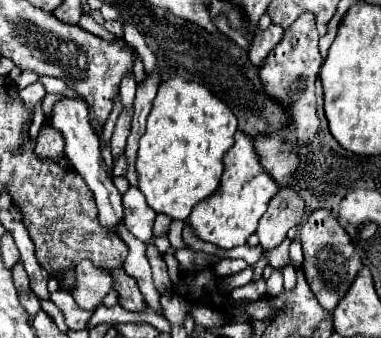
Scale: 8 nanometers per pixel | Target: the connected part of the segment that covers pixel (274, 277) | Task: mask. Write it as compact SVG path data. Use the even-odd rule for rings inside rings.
M273 270L271 276L266 281L266 293L268 296L277 296L283 287L283 275L279 270Z

